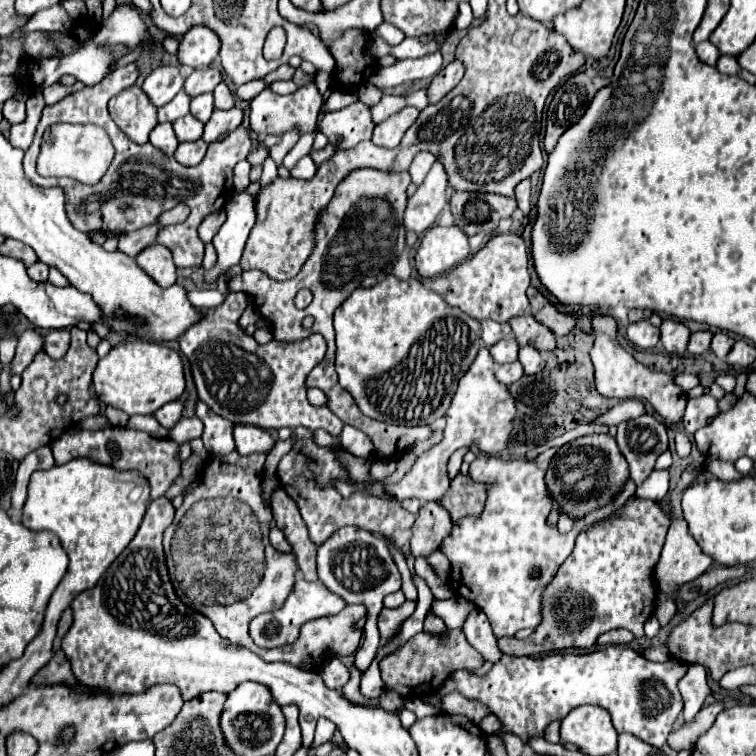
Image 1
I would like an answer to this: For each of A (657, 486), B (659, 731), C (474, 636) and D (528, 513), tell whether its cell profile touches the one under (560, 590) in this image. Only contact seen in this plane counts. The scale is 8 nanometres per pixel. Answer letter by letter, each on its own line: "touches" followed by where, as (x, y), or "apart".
A: touches (648, 498)
B: touches (529, 655)
C: touches (498, 646)
D: touches (559, 566)

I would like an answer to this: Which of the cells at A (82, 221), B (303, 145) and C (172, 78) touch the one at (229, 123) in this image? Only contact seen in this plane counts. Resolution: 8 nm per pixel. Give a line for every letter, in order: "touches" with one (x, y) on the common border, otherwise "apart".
A: touches (225, 135)
B: apart
C: apart

